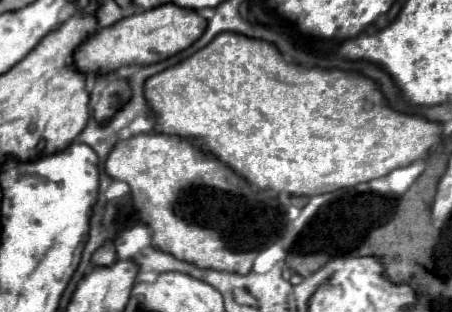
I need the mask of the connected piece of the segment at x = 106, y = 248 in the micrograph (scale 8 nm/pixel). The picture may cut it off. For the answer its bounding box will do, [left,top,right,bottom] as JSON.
[93,241,117,265]

